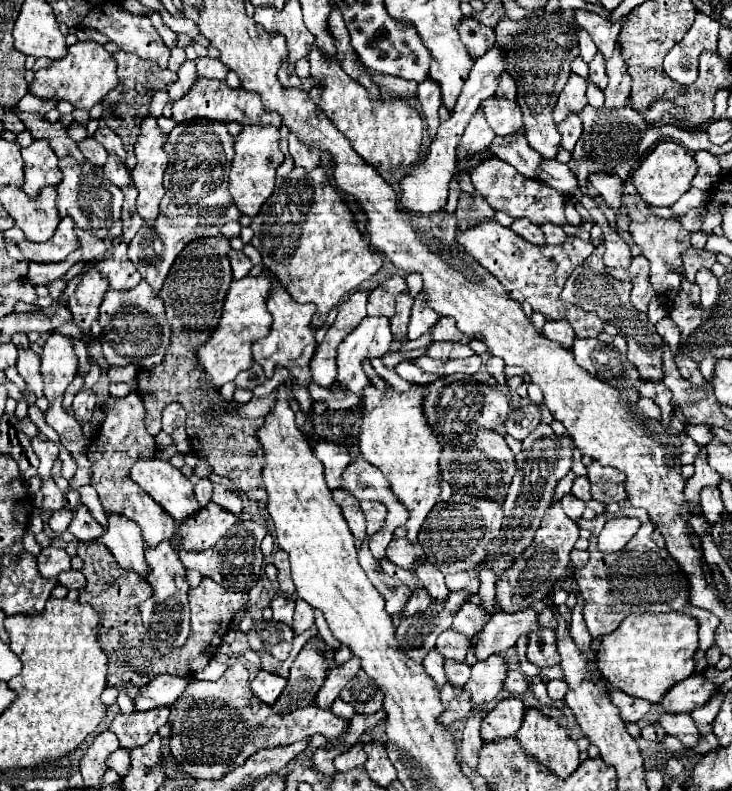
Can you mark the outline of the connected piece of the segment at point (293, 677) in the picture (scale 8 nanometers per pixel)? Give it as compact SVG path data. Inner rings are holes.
M304 645L290 667L288 685L282 691L282 697L274 705L274 713L290 713L292 709L302 709L314 703L318 689L326 679L330 663L318 653L316 647Z

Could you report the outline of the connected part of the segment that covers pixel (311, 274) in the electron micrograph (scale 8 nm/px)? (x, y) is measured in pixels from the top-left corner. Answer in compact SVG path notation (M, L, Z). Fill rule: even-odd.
M300 167L292 169L290 175L276 179L276 189L262 205L258 217L254 217L252 225L254 237L252 245L260 251L262 263L278 277L280 285L298 301L312 301L316 305L316 313L312 317L312 329L320 329L326 323L328 313L340 303L344 295L356 289L362 281L370 279L382 267L382 255L370 247L368 241L362 239L352 213L342 201L340 193L330 183L330 177L322 167L314 171L304 171Z

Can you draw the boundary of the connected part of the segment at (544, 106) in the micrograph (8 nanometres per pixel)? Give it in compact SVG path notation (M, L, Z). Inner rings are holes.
M556 13L540 15L528 21L500 21L496 27L498 43L504 39L508 45L508 65L506 71L514 77L518 87L518 105L524 115L526 139L532 149L540 153L542 159L554 159L560 147L560 133L552 119L552 109L558 101L562 87L570 75L570 61L580 53L576 45L574 17L562 17Z

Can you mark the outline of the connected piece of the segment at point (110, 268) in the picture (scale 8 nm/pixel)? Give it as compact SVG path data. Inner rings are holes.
M116 237L112 241L114 245L114 253L106 259L102 259L96 269L102 273L102 277L108 279L108 285L110 289L114 291L126 291L126 289L134 289L138 283L140 283L140 273L134 269L132 261L128 259L126 251L128 251L128 245Z

